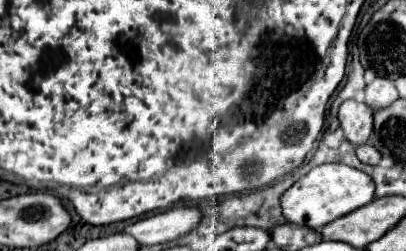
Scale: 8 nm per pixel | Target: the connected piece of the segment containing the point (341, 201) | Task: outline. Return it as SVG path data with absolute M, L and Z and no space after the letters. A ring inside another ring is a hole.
M322 164L312 168L292 188L282 194L284 218L292 224L304 224L312 230L322 230L336 218L350 214L356 208L374 200L374 182L368 174L346 164Z

